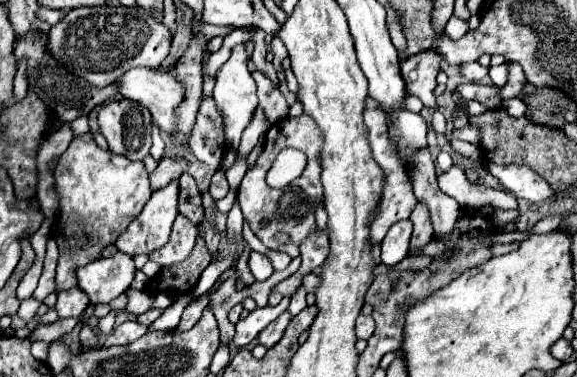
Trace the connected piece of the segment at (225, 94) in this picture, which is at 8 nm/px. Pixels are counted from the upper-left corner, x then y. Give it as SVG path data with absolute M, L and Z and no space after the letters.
M239 43L231 49L231 57L227 59L227 63L215 75L213 97L215 97L215 103L225 113L225 137L227 137L227 145L233 147L233 149L237 149L237 145L241 141L241 133L249 125L249 121L253 117L253 111L257 107L257 85L251 77L247 61L249 61L249 55L245 51L245 43Z

